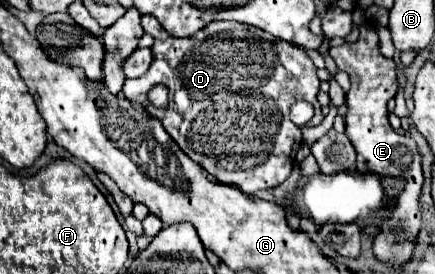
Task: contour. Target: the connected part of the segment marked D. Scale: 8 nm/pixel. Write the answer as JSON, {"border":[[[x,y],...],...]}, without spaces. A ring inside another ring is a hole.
{"border":[[[141,16],[141,26],[147,34],[155,38],[153,44],[153,64],[145,76],[137,80],[125,80],[123,94],[125,98],[139,102],[147,108],[151,116],[157,116],[171,138],[181,146],[181,150],[195,160],[201,168],[213,174],[221,184],[237,186],[245,194],[255,194],[257,190],[275,188],[291,174],[295,154],[301,148],[303,134],[301,128],[289,120],[289,108],[297,100],[307,100],[315,108],[315,116],[311,118],[309,126],[317,126],[323,120],[321,106],[317,102],[319,94],[319,78],[317,68],[305,54],[305,50],[285,44],[283,40],[223,40],[219,34],[227,32],[243,32],[243,30],[257,30],[253,26],[243,26],[237,22],[213,22],[197,32],[193,38],[175,38],[167,34],[167,30],[159,24],[153,16]],[[157,84],[173,86],[169,88],[169,108],[155,108],[149,100],[149,90]]]}

